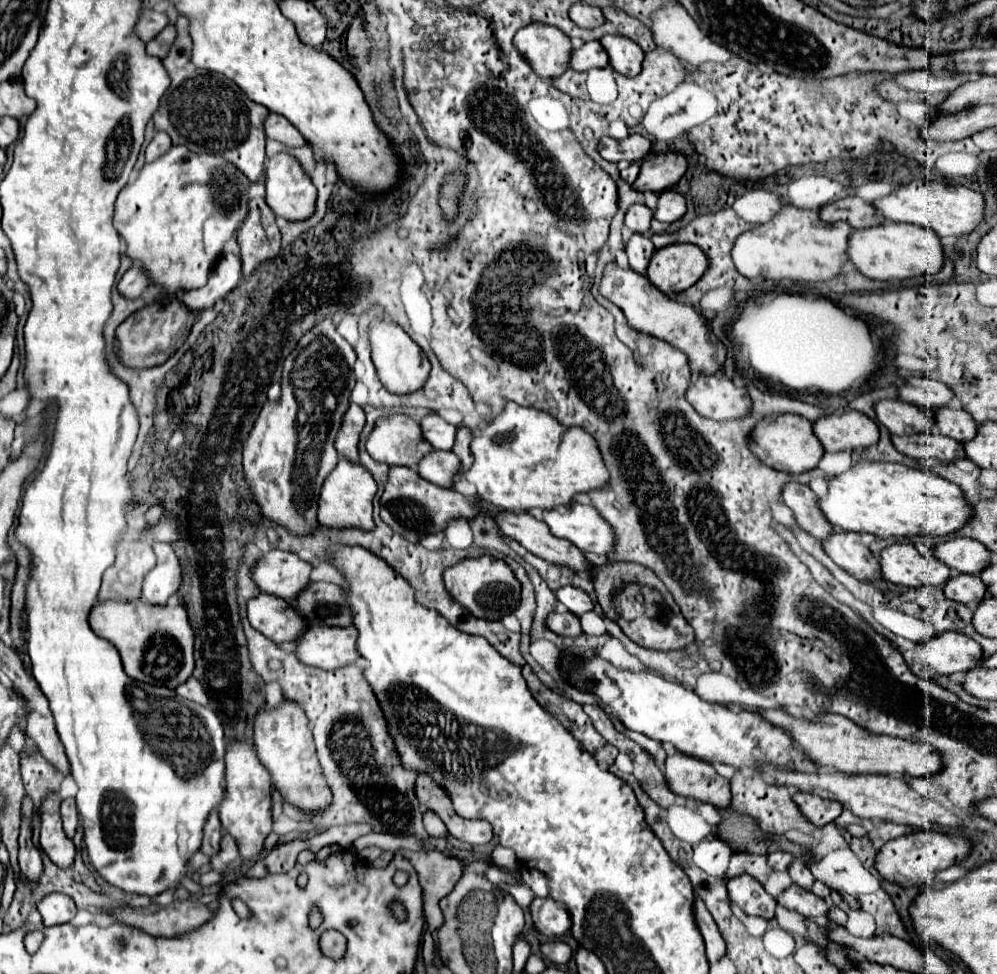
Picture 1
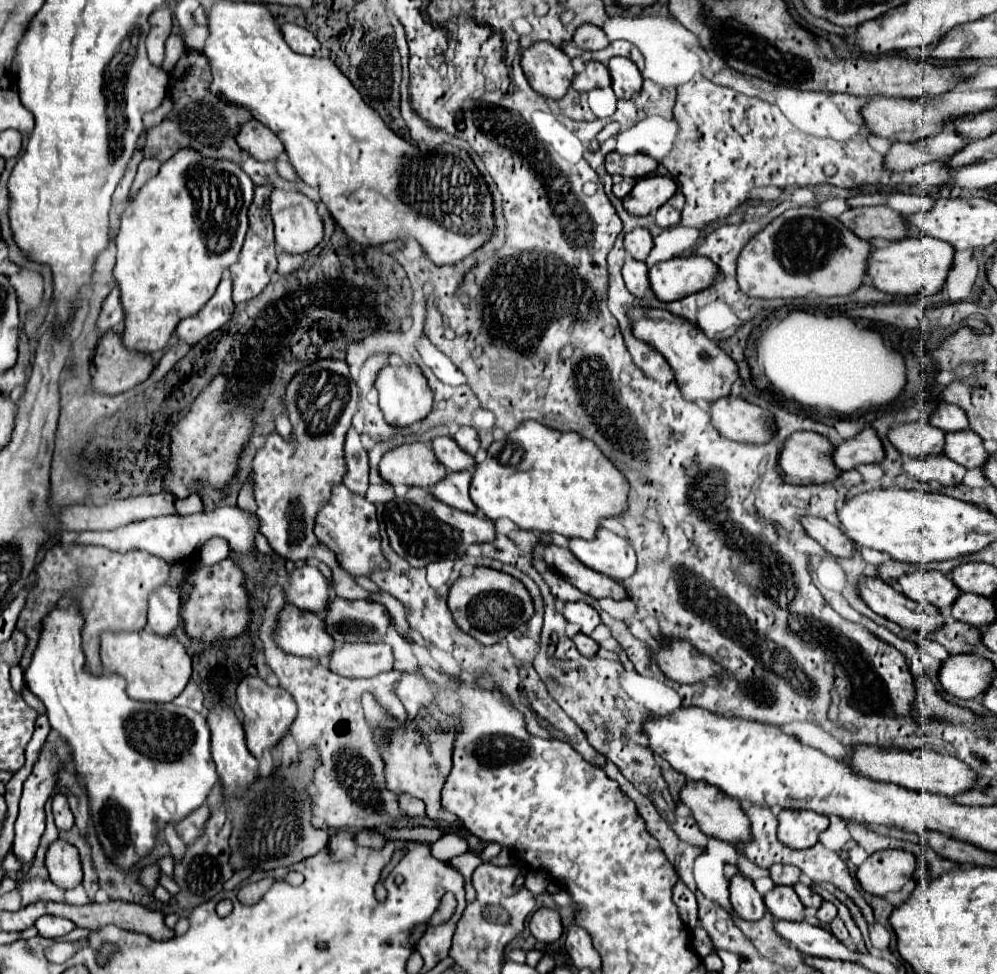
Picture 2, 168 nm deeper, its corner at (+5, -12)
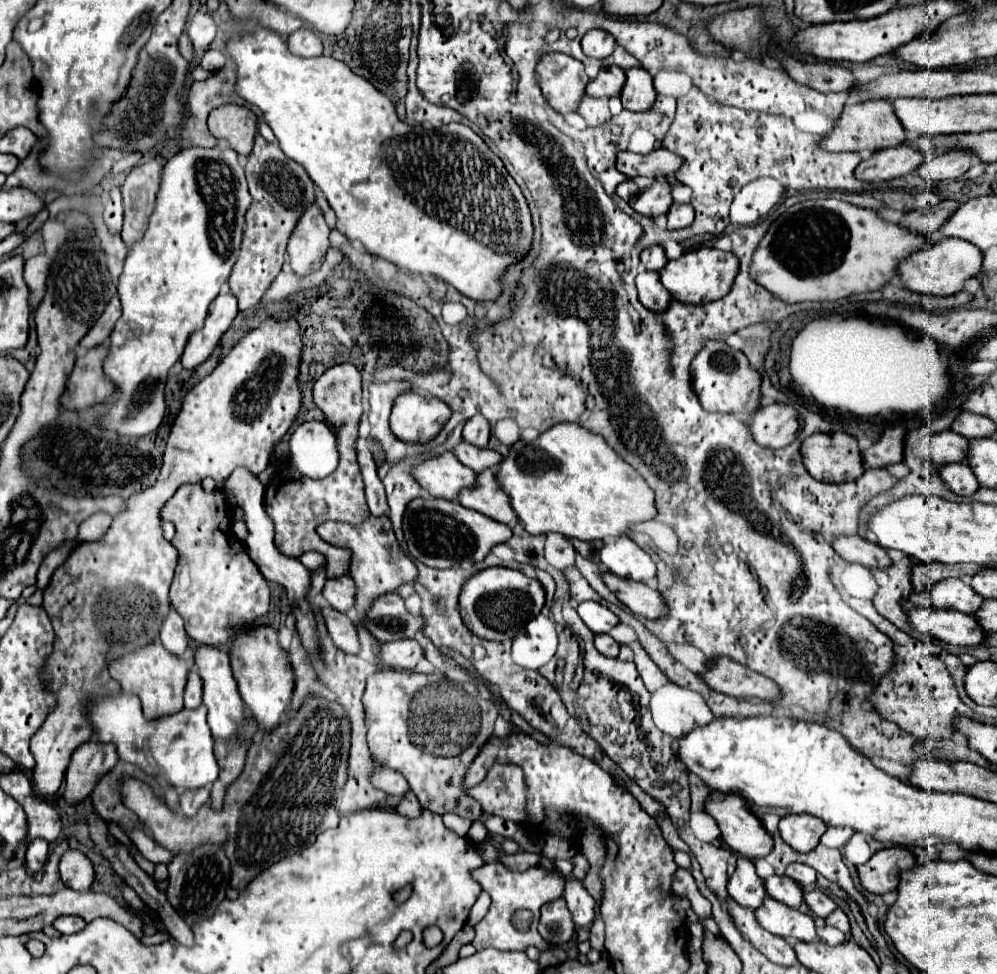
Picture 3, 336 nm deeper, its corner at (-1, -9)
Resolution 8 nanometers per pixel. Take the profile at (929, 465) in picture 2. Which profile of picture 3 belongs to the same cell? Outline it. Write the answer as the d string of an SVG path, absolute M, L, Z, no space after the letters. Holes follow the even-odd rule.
M966 462L942 466L940 476L950 486L950 490L958 496L970 496L980 488L978 480L974 478L974 472L970 470L970 466Z

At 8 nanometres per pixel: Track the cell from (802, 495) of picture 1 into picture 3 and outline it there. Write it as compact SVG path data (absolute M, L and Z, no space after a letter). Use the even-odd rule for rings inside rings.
M860 536L836 538L832 546L846 562L854 562L866 568L886 568L892 562L882 546L872 544Z

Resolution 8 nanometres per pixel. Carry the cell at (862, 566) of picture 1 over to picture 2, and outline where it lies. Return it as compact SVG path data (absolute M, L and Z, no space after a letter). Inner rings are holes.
M860 577L856 587L872 611L902 625L904 629L914 629L922 635L928 635L942 625L942 615L934 605L922 607L878 577Z

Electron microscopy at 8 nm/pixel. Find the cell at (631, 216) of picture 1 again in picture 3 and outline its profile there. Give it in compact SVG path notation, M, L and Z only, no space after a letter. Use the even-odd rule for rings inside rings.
M652 246L652 248L648 248L648 250L644 250L644 252L642 252L640 262L642 262L642 266L644 266L646 270L660 272L660 270L666 266L668 258L666 258L666 254L664 254L662 246Z

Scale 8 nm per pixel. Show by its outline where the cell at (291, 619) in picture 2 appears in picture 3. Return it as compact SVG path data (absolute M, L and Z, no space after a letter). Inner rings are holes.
M324 608L322 610L324 614L324 620L326 620L326 626L328 626L328 632L332 636L332 640L348 654L358 654L360 652L360 642L358 642L358 630L354 630L354 622L334 610L334 608Z

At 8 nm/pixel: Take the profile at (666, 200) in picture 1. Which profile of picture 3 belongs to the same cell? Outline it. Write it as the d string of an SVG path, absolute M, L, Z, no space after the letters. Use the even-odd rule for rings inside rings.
M672 204L668 210L668 230L688 228L694 222L694 208L692 204Z

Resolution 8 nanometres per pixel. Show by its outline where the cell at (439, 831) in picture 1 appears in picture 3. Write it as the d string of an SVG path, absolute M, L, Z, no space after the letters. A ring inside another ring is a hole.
M374 762L370 780L374 782L374 786L378 786L380 790L384 790L390 796L404 796L406 790L410 790L410 786L408 786L408 782L404 780L402 774L398 774L396 770L384 768L378 762Z

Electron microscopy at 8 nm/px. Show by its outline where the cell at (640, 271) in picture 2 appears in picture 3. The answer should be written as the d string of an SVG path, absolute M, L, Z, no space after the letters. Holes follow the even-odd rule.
M642 268L636 278L636 286L638 286L638 298L642 306L648 308L650 312L656 312L656 314L664 312L672 300L668 290L662 286L658 272L650 272Z

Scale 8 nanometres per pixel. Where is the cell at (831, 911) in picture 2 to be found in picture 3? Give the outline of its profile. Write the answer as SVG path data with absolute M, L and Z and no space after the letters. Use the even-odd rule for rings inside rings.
M834 910L834 914L830 914L830 916L826 918L826 924L838 928L838 930L844 932L844 934L850 934L850 922L848 922L848 916L846 916L842 910Z

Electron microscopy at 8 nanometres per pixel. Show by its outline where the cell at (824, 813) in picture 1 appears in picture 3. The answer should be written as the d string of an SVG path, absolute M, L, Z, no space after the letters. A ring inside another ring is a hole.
M810 814L784 816L778 824L780 836L788 846L798 852L810 852L818 846L820 836L826 832L826 824Z

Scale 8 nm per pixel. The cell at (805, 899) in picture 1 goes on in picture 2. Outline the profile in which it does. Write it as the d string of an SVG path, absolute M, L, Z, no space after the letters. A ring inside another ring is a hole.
M774 887L766 897L764 903L768 911L782 921L804 921L804 905L796 897L792 887Z

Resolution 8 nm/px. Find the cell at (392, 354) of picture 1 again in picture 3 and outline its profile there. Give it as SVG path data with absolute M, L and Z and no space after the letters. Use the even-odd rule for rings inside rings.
M416 392L398 396L390 416L396 438L408 444L432 442L450 418L450 408L442 400L424 400Z

